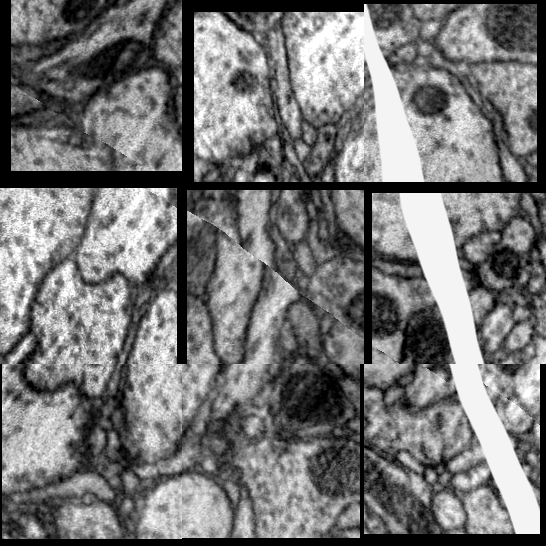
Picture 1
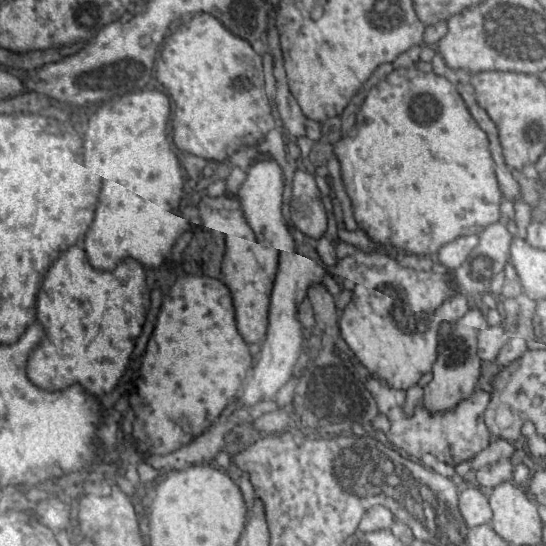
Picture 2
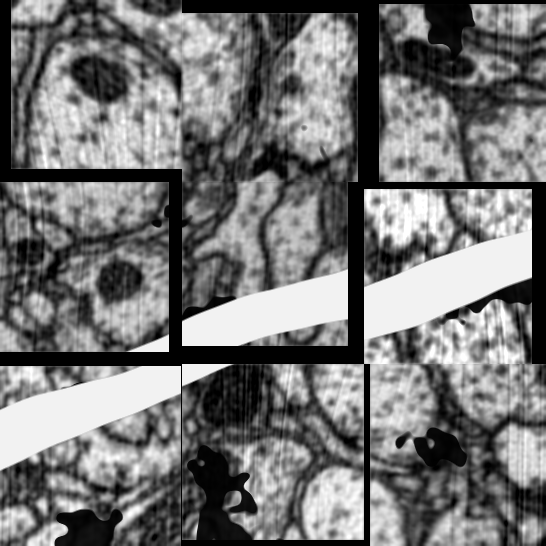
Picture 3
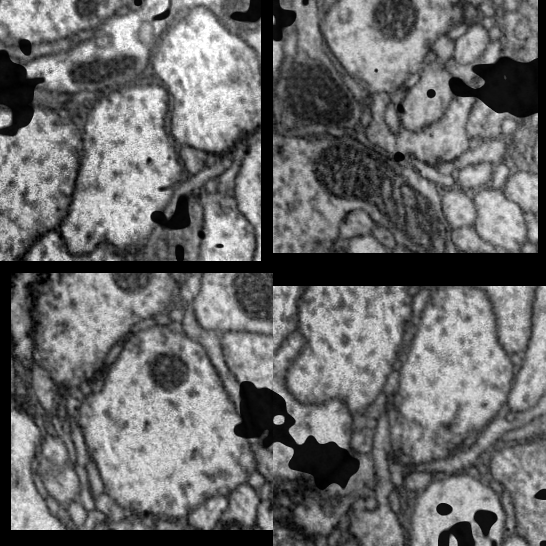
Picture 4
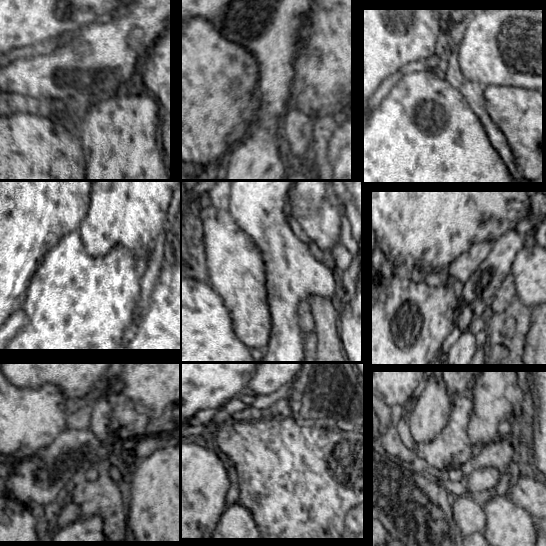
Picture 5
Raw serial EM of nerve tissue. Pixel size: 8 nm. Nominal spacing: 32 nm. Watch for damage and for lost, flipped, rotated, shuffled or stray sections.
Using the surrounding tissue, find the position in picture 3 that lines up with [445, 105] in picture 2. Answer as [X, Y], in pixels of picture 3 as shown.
[65, 66]

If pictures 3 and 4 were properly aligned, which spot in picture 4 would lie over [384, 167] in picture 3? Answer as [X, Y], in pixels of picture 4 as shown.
[167, 170]

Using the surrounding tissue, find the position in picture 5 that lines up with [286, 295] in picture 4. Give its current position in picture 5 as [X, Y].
[19, 272]

